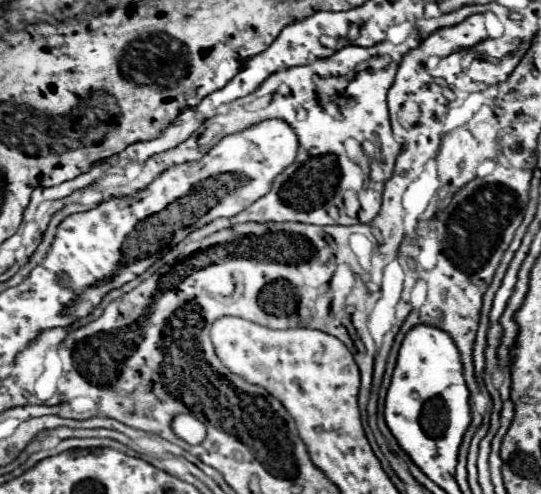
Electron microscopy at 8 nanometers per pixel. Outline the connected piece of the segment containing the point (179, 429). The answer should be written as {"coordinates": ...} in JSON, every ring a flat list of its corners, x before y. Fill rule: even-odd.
{"coordinates":[[192,414,174,416,170,426,172,426,172,432,188,444,202,444,206,438,206,426]]}

